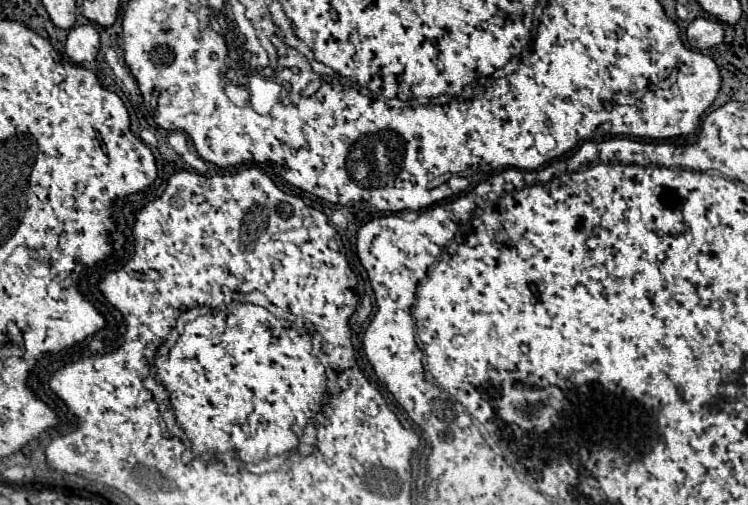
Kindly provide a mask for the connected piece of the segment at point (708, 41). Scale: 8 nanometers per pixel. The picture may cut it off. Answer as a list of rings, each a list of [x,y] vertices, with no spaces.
[[[697,18],[687,26],[687,40],[693,48],[707,50],[723,42],[723,26],[717,20]]]

